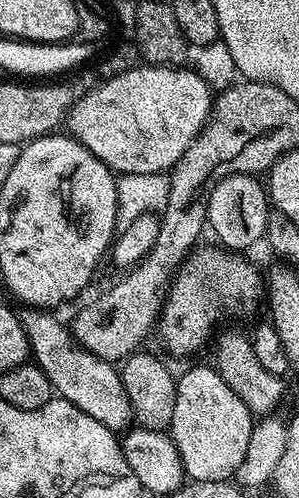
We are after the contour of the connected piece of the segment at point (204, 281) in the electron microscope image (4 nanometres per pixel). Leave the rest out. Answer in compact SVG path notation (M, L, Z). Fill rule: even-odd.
M196 247L180 263L173 287L166 297L161 309L161 324L163 320L163 340L171 352L180 352L187 356L195 352L207 340L219 312L219 303L227 296L227 308L231 312L239 312L243 303L251 304L255 300L255 291L260 291L261 276L258 276L245 261L242 255L228 255L222 247Z

